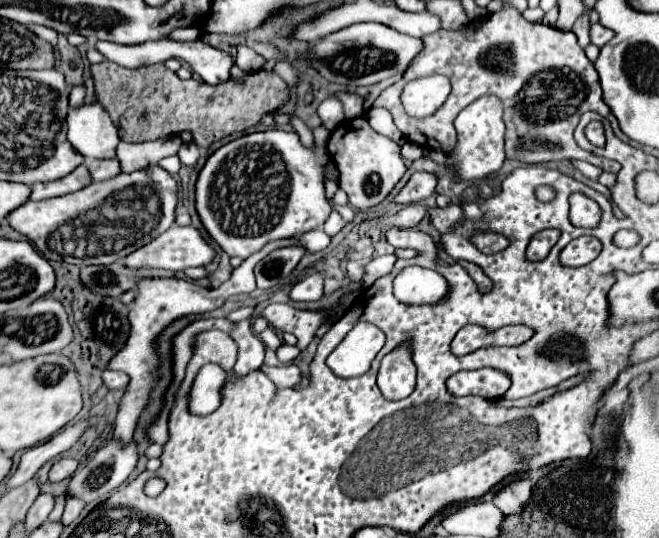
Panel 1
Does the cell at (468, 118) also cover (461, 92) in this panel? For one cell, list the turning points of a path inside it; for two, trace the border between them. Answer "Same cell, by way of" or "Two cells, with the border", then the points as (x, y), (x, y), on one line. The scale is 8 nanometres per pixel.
Two cells, with the border (452, 154), (457, 148), (458, 143), (454, 120), (468, 104), (471, 104), (480, 96), (494, 95), (502, 101), (505, 134)

